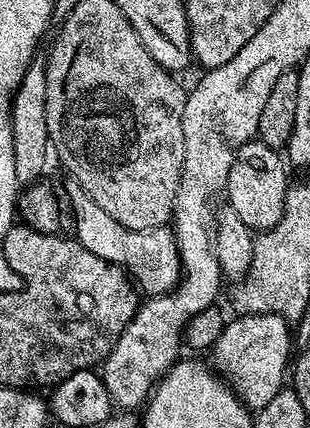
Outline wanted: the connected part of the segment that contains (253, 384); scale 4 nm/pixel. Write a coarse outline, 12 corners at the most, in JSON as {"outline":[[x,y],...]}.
{"outline":[[226,321],[211,366],[256,412],[286,385],[291,326]]}

